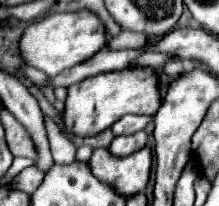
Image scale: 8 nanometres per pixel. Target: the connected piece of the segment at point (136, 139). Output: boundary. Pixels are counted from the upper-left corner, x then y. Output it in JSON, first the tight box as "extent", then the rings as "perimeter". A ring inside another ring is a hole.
{"extent":[108,132,148,158],"perimeter":[[[136,132],[132,136],[116,136],[112,140],[112,144],[108,146],[108,152],[114,156],[114,158],[124,158],[140,148],[144,148],[148,142],[148,136],[146,132]]]}

